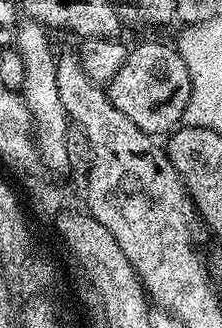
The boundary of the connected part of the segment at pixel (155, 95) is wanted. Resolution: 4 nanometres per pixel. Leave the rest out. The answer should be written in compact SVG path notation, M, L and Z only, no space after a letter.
M145 41L142 45L132 46L129 49L127 59L119 69L119 75L115 75L115 79L109 81L107 92L111 103L115 103L115 107L119 107L119 111L123 111L123 115L127 115L127 119L131 119L135 127L139 127L139 131L150 135L158 135L157 133L168 135L182 124L191 95L191 75L187 71L187 63L172 44Z

